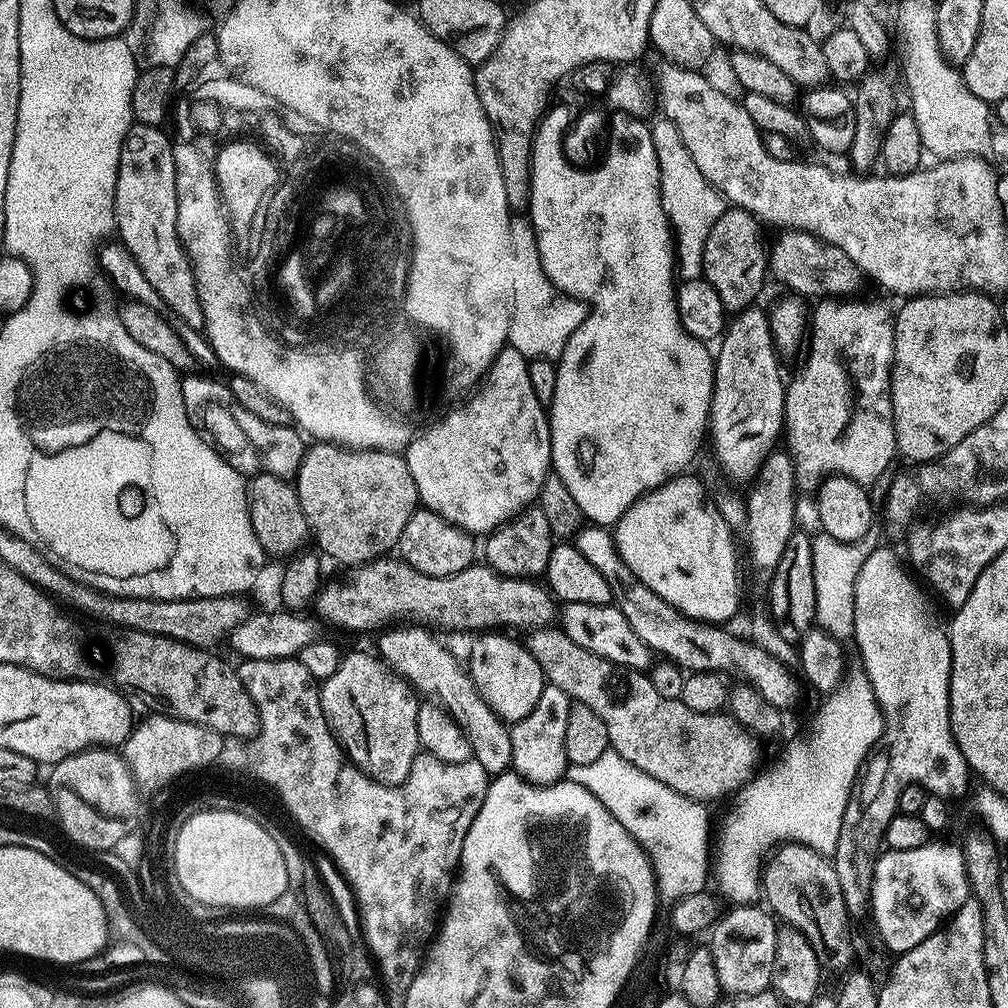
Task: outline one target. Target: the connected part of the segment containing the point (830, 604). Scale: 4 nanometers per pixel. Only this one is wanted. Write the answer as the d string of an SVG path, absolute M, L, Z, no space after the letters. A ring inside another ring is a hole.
M824 531L811 537L814 558L814 594L816 595L815 627L830 634L836 641L851 641L854 637L855 583L862 564L872 551L881 547L879 531L866 533L861 540L842 542Z

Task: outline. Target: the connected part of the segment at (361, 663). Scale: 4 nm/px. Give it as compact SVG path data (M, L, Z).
M352 652L349 656L348 653L341 655L338 670L334 670L334 674L330 674L330 678L320 684L320 701L322 702L324 716L327 718L328 725L330 725L332 731L336 733L336 738L340 741L347 759L363 768L371 780L377 780L379 784L390 784L393 786L401 784L410 774L410 766L414 762L416 755L421 751L420 739L418 738L418 710L420 709L421 701L419 699L416 700L415 695L417 696L417 693L412 685L403 676L396 675L379 655L373 654L371 656L368 652Z

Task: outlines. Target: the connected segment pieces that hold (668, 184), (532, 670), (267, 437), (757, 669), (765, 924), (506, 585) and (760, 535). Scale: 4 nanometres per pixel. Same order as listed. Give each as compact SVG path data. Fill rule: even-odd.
M663 118L656 119L651 121L650 127L654 154L658 154L660 197L674 233L678 272L684 280L698 280L704 271L702 254L706 250L706 238L710 235L714 222L722 218L726 201L717 188L704 177L702 170L698 170L698 162L694 162L690 150L686 150L682 134L678 134L678 126Z
M492 630L487 634L480 634L475 637L472 644L472 653L466 660L466 671L472 677L472 685L476 687L476 693L490 706L490 710L497 718L513 725L542 698L542 690L546 683L542 666L530 654L530 650L523 643L511 640L508 636L499 636L499 631Z
M185 375L180 385L188 421L210 437L211 443L241 476L251 478L264 473L280 480L291 481L300 471L306 453L306 443L304 444L305 437L295 427L287 423L267 424L258 413L243 408L232 397L231 390L220 380Z
M585 526L574 537L576 548L586 558L590 558L594 568L598 570L610 586L615 603L620 613L634 626L634 634L642 638L642 642L653 653L661 652L661 657L667 658L681 670L688 672L718 672L725 673L726 668L737 667L749 683L766 698L766 702L773 704L778 710L792 708L800 696L802 680L795 671L788 672L783 659L777 658L766 649L747 639L739 640L727 632L727 627L715 624L705 624L699 620L691 620L689 616L670 606L654 590L650 590L641 580L633 574L630 566L622 562L616 549L613 533L604 526Z
M732 906L721 915L710 932L710 947L721 993L728 995L729 992L729 997L735 998L772 988L777 927L777 917L760 906Z
M392 558L349 567L345 576L329 584L327 581L316 598L315 615L329 625L356 632L370 632L374 628L384 630L397 622L407 622L432 630L449 628L452 632L480 634L499 627L498 624L522 624L526 630L548 626L558 612L551 591L535 579L510 578L487 566L473 566L453 576L431 576L414 570L414 566L399 558L388 559Z
M779 455L769 457L759 477L756 489L752 497L746 500L746 529L752 544L758 551L764 552L756 560L756 564L765 570L775 568L778 558L782 558L782 550L786 550L786 542L790 542L793 532L797 531L796 524L796 476L793 474L793 466L787 460L779 460Z

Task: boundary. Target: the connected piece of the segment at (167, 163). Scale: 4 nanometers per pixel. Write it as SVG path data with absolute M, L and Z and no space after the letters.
M133 123L128 129L120 165L118 166L118 178L116 179L116 222L118 225L119 243L138 262L142 274L146 274L146 282L154 286L161 305L173 317L177 316L179 322L185 328L203 329L204 315L202 314L202 302L198 298L196 279L192 273L192 263L188 261L188 254L184 251L184 243L178 234L178 198L176 197L176 167L174 166L173 141L168 141L163 127L155 128L145 124Z

